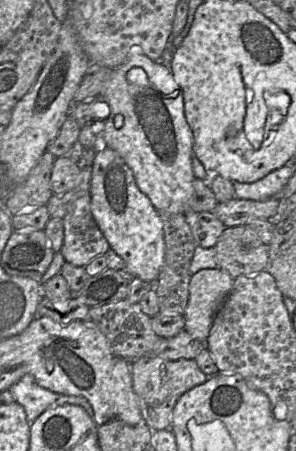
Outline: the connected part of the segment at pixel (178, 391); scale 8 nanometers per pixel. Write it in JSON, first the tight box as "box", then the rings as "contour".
{"box":[130,356,208,431],"contour":[[[143,356],[130,363],[133,390],[142,418],[153,431],[170,428],[171,414],[180,396],[208,378],[195,359],[167,360],[158,356]]]}

